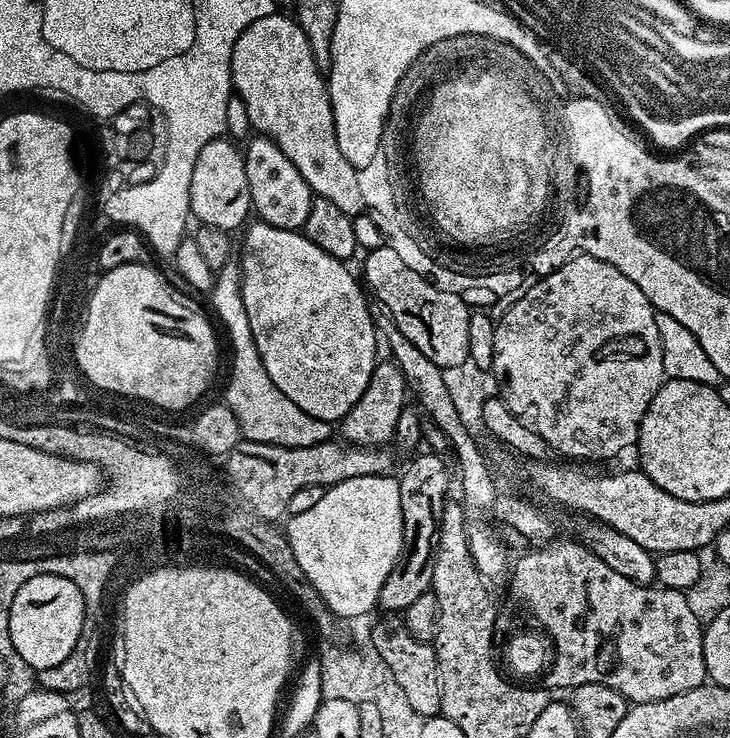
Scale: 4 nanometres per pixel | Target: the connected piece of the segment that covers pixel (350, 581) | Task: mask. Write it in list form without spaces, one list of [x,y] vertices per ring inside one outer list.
[[[387,474],[338,482],[324,491],[311,510],[287,517],[286,535],[302,574],[318,590],[333,617],[367,617],[364,615],[377,607],[383,583],[405,551],[399,479]]]

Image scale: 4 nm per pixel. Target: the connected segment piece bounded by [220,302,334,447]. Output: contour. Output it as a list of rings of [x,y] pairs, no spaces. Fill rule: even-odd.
[[[233,302],[222,305],[220,320],[228,327],[228,336],[232,339],[232,373],[228,376],[228,389],[222,400],[237,419],[241,437],[245,441],[277,444],[280,447],[306,447],[331,441],[334,436],[333,425],[300,410],[270,380],[266,366],[262,366],[258,346],[254,346],[243,304]]]

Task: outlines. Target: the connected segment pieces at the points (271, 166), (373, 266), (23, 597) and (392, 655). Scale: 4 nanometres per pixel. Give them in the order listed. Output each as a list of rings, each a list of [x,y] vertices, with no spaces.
[[[253,135],[248,148],[243,149],[244,165],[246,166],[246,182],[250,186],[252,212],[263,223],[274,226],[278,230],[291,232],[303,229],[307,216],[310,215],[310,206],[314,199],[312,187],[298,174],[298,166],[282,154],[280,147],[269,136]]]
[[[390,246],[375,248],[363,258],[363,283],[392,317],[398,330],[440,369],[468,364],[470,308],[465,297],[442,290],[419,272],[410,270],[410,266],[398,258],[398,250]]]
[[[52,573],[30,578],[30,582],[14,594],[14,602],[10,606],[10,638],[14,642],[14,650],[18,650],[18,654],[22,654],[37,673],[58,666],[66,662],[76,649],[83,616],[83,594],[74,582]]]
[[[384,618],[372,624],[372,645],[386,662],[394,682],[402,688],[410,706],[425,718],[440,712],[440,672],[436,668],[436,649],[431,643],[414,638],[406,630],[403,619]]]

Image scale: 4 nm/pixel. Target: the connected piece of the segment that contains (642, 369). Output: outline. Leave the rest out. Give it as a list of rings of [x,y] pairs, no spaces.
[[[576,254],[565,261],[560,268],[548,275],[541,275],[524,293],[521,291],[515,297],[516,301],[504,312],[504,317],[496,320],[496,333],[494,334],[494,362],[491,371],[495,373],[497,381],[502,382],[502,399],[513,415],[523,420],[548,444],[553,453],[561,452],[562,457],[573,456],[576,462],[582,460],[604,460],[607,456],[616,456],[623,448],[631,449],[640,436],[640,423],[658,390],[664,385],[665,375],[662,366],[662,342],[656,325],[657,311],[647,300],[646,294],[630,282],[621,270],[615,268],[610,262],[600,261],[596,257]]]

